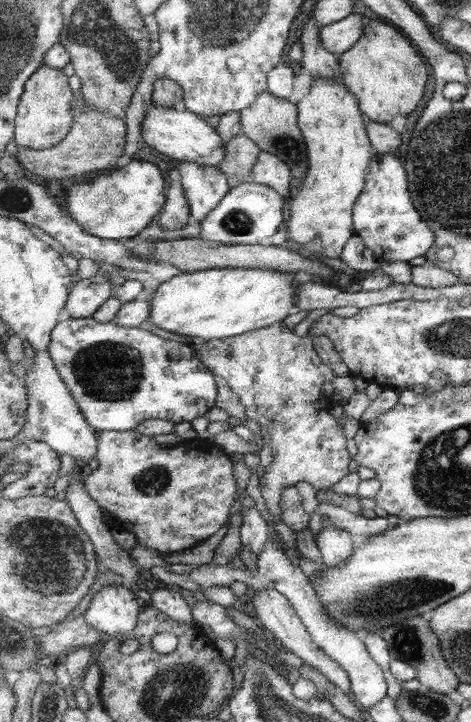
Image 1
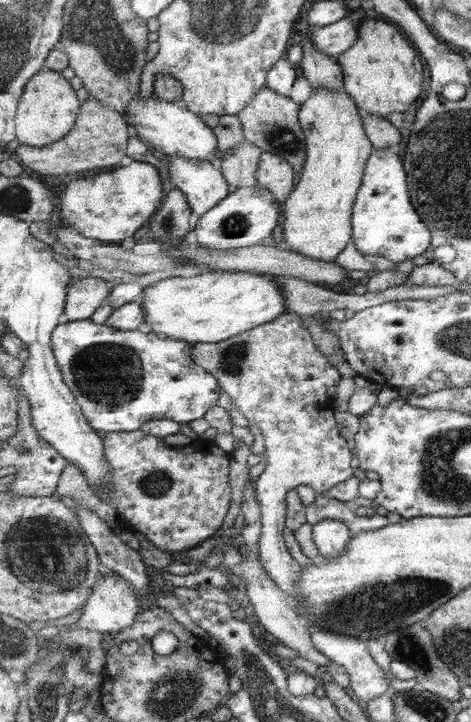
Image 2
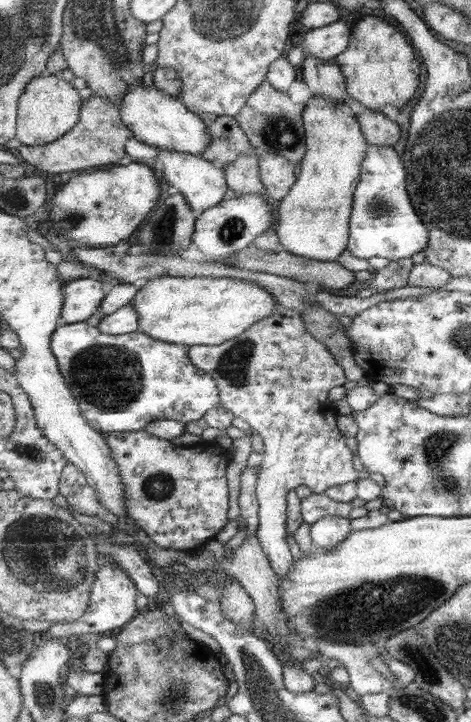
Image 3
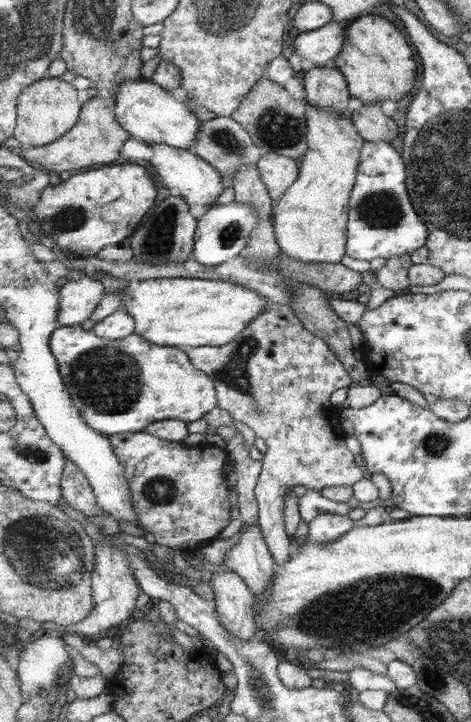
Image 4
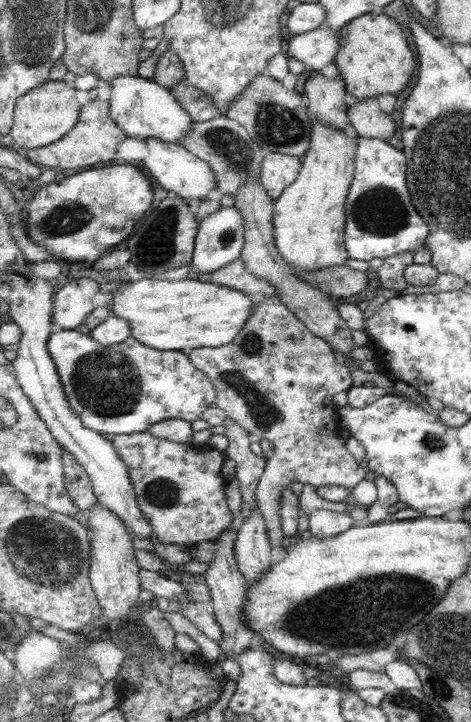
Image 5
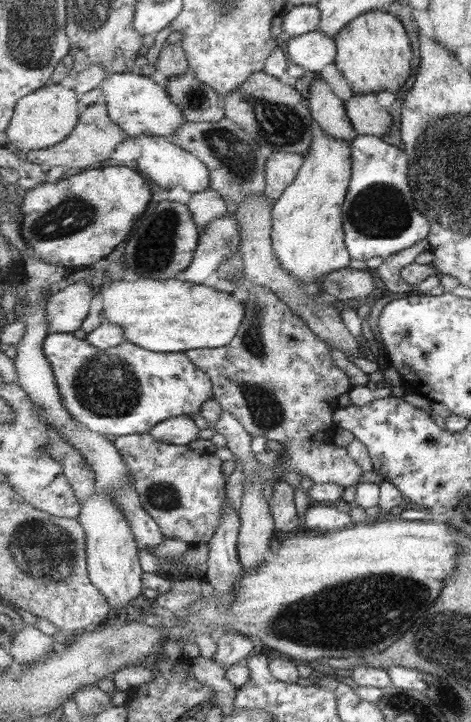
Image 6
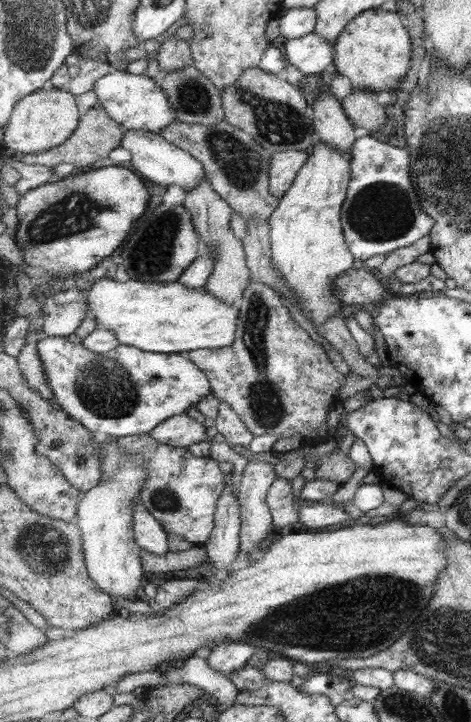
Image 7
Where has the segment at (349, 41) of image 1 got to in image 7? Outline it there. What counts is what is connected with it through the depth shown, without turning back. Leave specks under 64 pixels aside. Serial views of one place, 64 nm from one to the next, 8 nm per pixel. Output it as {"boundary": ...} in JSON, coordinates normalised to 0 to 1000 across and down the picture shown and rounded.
{"boundary":[[[669,44],[652,47],[652,50],[643,50],[643,53],[611,54],[603,65],[609,84],[620,91],[631,93],[645,104],[677,102],[694,97],[694,91],[709,89],[709,62],[703,61],[694,53],[686,53],[686,50],[677,50],[677,47]]]}

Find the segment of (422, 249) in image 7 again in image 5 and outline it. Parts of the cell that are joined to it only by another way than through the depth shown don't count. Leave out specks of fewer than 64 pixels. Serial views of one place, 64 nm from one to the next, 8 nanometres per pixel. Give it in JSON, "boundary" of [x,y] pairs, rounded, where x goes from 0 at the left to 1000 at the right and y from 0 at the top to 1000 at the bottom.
{"boundary":[[[860,348],[815,359],[815,364],[792,380],[811,399],[847,406],[847,403],[860,402],[868,396],[868,391],[864,391],[858,380],[860,373],[877,366],[877,360],[881,360],[881,348]]]}

